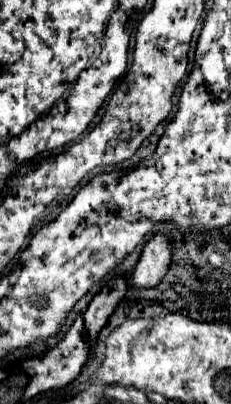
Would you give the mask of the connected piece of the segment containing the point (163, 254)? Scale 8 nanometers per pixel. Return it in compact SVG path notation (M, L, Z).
M154 236L142 250L136 268L132 270L128 284L132 290L146 290L156 286L170 264L170 244L166 236Z

